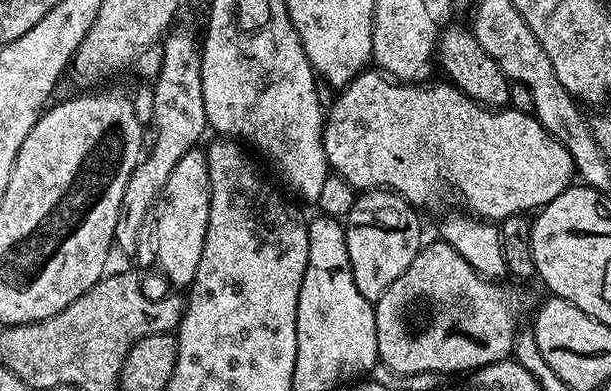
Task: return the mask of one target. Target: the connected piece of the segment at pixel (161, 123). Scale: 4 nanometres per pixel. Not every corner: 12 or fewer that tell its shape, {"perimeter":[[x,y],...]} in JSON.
{"perimeter":[[169,32],[154,85],[154,142],[124,187],[114,245],[138,236],[172,167],[199,144],[202,50]]}

